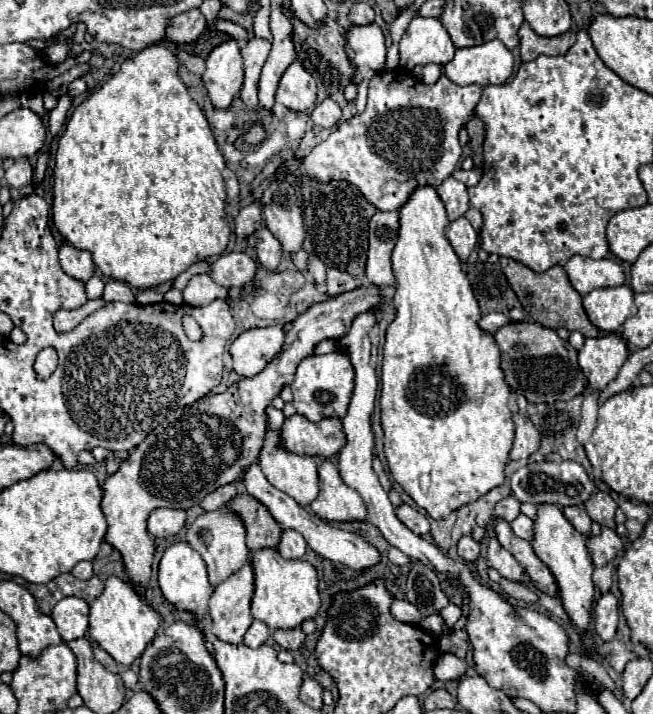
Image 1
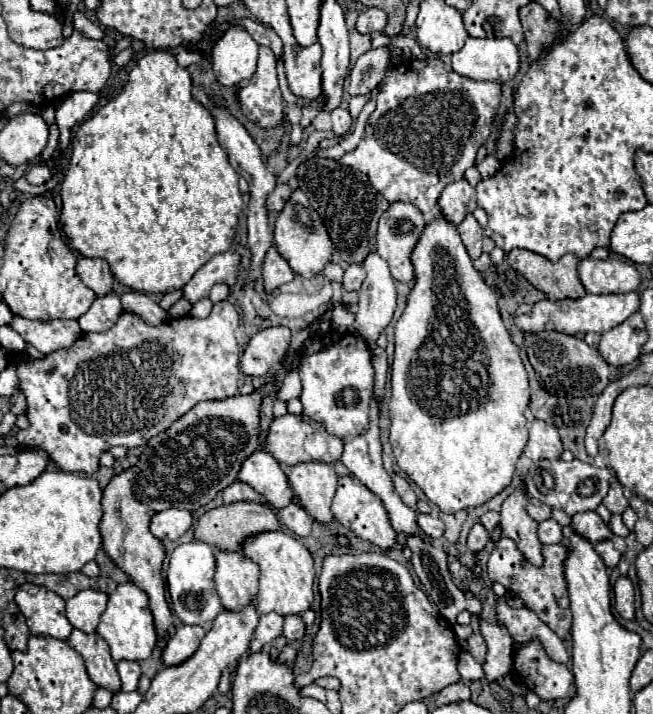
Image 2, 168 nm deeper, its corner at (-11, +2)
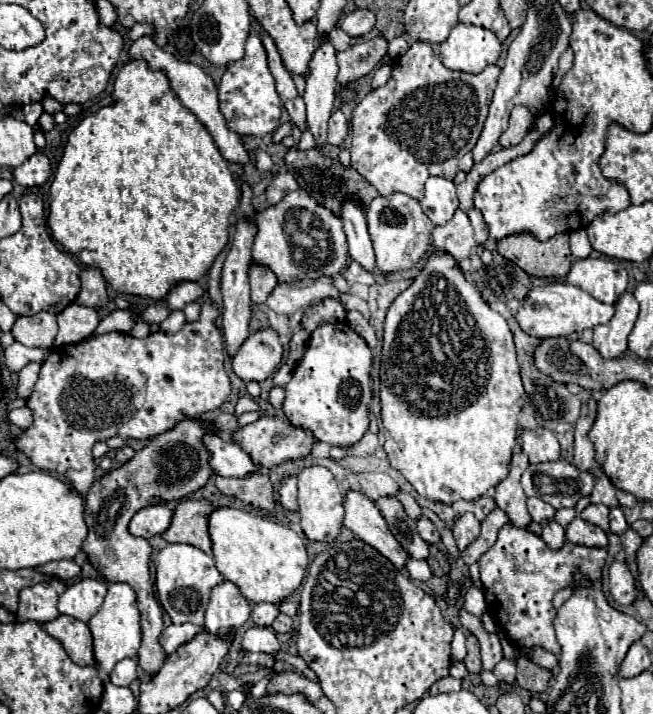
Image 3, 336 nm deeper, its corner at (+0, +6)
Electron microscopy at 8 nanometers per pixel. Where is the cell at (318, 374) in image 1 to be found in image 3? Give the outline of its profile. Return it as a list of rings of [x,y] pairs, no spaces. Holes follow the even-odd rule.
[[[324,324],[310,336],[304,358],[292,372],[282,412],[300,428],[314,432],[316,440],[330,446],[352,446],[368,430],[368,404],[372,352],[368,344],[346,324]]]

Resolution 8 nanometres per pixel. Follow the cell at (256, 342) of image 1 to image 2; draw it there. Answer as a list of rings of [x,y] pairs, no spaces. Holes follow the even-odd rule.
[[[287,326],[261,330],[251,338],[241,354],[241,370],[247,376],[265,376],[275,370],[287,356],[291,332]]]

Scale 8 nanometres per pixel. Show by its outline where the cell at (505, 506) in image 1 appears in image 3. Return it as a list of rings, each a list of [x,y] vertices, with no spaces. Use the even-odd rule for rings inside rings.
[[[528,498],[528,512],[530,512],[534,522],[544,526],[554,518],[556,510],[550,504],[546,504],[544,500],[540,500],[540,498]]]

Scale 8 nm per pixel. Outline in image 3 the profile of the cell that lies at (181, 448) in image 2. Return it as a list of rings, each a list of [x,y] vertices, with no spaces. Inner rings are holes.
[[[184,418],[174,428],[150,438],[130,462],[98,478],[86,494],[84,518],[88,524],[88,538],[84,540],[82,550],[108,582],[126,582],[134,588],[138,596],[138,610],[142,614],[142,644],[138,650],[138,664],[148,674],[156,674],[166,660],[166,654],[158,642],[164,622],[162,608],[154,596],[154,584],[150,580],[152,548],[146,538],[136,538],[130,534],[128,522],[138,510],[150,504],[172,500],[178,502],[204,488],[208,478],[214,474],[210,466],[210,450],[204,444],[206,434],[216,434],[216,428],[210,422]]]

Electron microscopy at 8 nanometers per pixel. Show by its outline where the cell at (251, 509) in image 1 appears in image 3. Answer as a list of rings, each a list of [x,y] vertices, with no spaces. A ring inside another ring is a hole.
[[[184,500],[174,510],[174,518],[170,528],[162,534],[168,542],[192,544],[204,550],[208,556],[212,554],[212,540],[208,534],[208,518],[218,506],[208,500]]]

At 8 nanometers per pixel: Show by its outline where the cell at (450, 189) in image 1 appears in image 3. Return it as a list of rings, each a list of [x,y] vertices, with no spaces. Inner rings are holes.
[[[430,176],[426,180],[426,194],[420,204],[434,226],[446,224],[460,204],[456,196],[456,184],[442,176]]]

